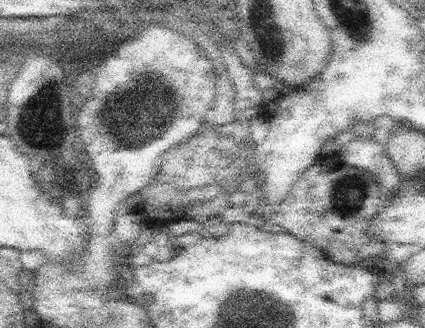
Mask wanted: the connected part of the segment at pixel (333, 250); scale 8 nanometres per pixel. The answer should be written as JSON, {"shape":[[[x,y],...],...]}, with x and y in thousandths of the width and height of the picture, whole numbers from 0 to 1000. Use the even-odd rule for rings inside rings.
{"shape":[[[800,473],[753,479],[701,552],[687,582],[659,619],[649,655],[631,662],[645,698],[668,698],[706,735],[729,741],[739,759],[758,765],[791,808],[838,808],[847,790],[847,753],[871,747],[866,680],[899,631],[894,570],[871,540],[866,521],[838,509],[814,509]]]}

